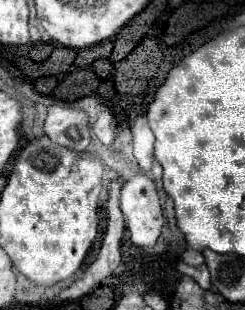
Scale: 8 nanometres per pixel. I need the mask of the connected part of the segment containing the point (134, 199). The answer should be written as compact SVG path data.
M135 174L121 188L121 212L137 246L155 246L161 236L165 216L155 182L145 174Z

